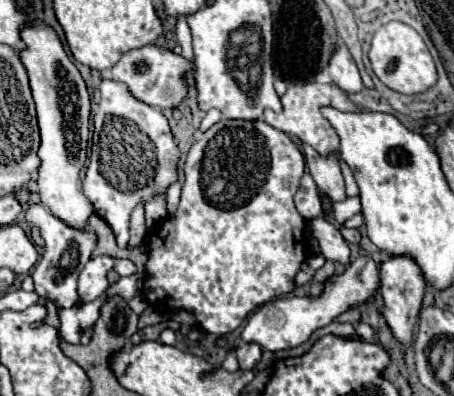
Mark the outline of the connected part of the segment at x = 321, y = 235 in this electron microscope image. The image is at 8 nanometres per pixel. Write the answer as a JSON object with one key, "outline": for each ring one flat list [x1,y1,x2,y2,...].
{"outline":[[315,218,313,222,309,222,313,228,313,236,319,242,321,248,321,256,325,260,333,260,333,262,341,262,341,264,349,264,351,258,351,248,345,242,345,238,341,236,341,232,331,226,327,220,323,218]]}

